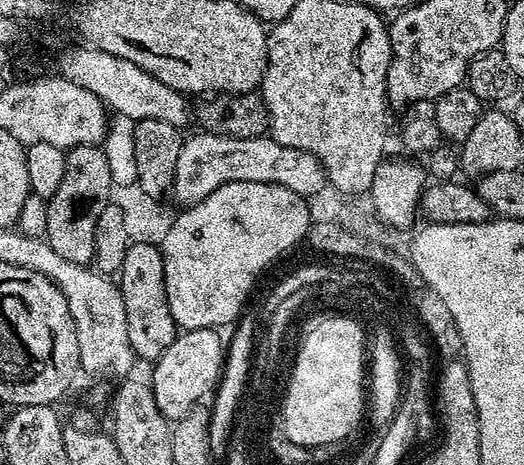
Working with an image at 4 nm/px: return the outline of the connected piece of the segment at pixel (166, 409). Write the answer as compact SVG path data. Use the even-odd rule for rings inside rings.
M214 328L181 331L176 341L151 365L150 383L154 390L154 398L158 402L160 413L168 417L169 421L175 422L184 417L221 381L226 344L224 340L220 341L220 335L221 333Z

